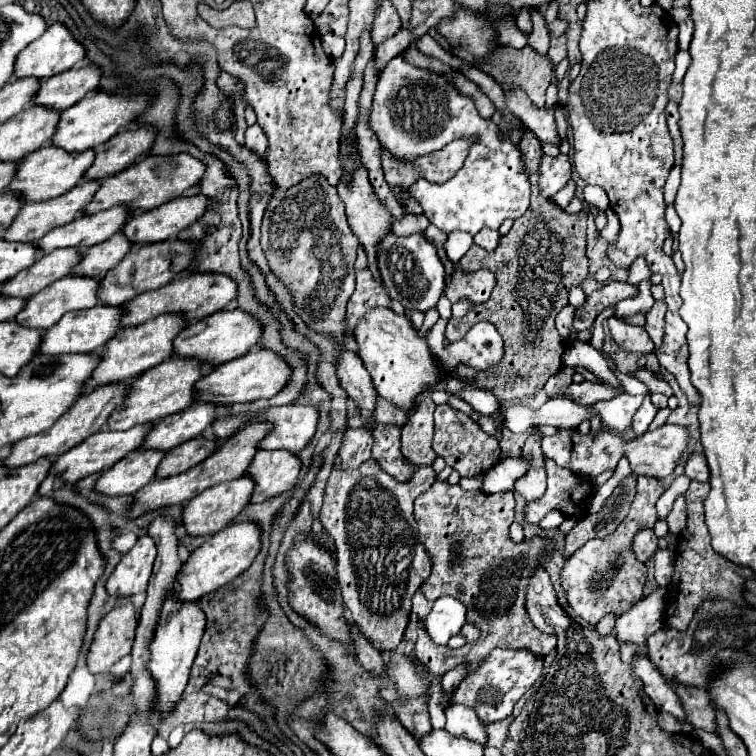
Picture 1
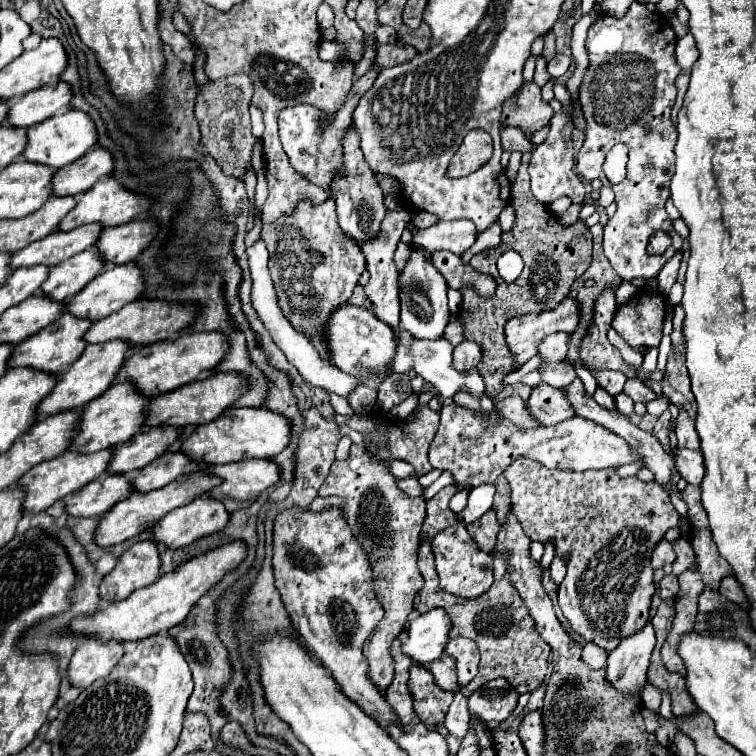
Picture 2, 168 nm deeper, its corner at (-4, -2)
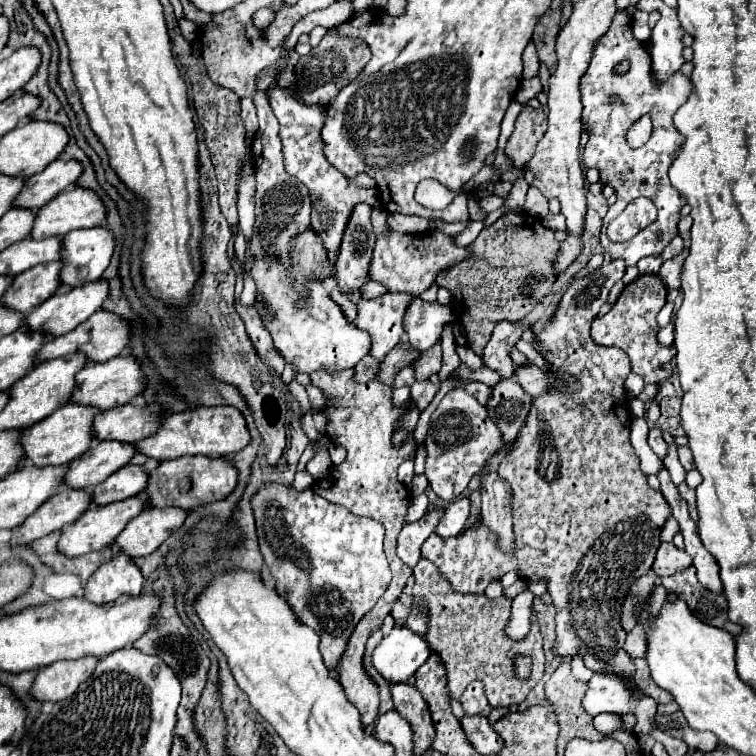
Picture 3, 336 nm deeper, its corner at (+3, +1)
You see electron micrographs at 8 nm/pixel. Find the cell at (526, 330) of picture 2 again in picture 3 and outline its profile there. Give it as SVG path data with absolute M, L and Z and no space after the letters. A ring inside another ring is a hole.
M499 322L483 352L485 366L499 372L503 378L511 378L515 370L515 364L511 360L511 350L521 340L525 330L529 330L529 326L521 322Z

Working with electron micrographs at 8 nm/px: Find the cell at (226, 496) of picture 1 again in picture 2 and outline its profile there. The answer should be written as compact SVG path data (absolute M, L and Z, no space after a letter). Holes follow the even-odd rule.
M196 497L188 505L176 507L152 527L152 541L164 543L168 549L190 545L192 541L216 533L226 527L228 511L220 501L208 501L208 497Z

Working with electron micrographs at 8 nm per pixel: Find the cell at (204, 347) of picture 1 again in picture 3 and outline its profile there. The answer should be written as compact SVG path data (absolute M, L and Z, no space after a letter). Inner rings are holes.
M115 356L107 362L91 362L77 374L77 386L73 392L73 402L79 404L91 404L101 410L111 410L115 406L123 406L131 402L135 396L139 396L147 386L147 380L143 376L141 362L135 356Z

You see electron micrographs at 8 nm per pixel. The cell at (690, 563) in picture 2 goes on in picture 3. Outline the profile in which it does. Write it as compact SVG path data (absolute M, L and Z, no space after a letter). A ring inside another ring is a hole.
M687 566L685 570L679 570L677 574L671 574L661 580L661 584L669 590L679 594L681 600L689 606L689 610L701 620L711 626L723 628L731 632L733 636L741 634L741 626L727 620L727 600L723 594L715 594L701 586L697 580L695 566Z

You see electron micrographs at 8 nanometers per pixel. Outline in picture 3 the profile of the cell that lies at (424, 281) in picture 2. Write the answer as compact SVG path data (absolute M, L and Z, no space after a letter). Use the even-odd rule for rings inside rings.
M419 296L411 300L405 312L405 334L413 348L427 350L431 348L441 334L441 328L451 320L451 308L441 306L439 302L425 302Z

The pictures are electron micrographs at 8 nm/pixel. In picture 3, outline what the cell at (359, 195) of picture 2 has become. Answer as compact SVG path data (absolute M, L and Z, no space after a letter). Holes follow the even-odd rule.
M359 202L349 216L349 226L345 228L337 256L337 282L341 290L359 290L367 280L367 268L375 246L371 212L373 206Z

